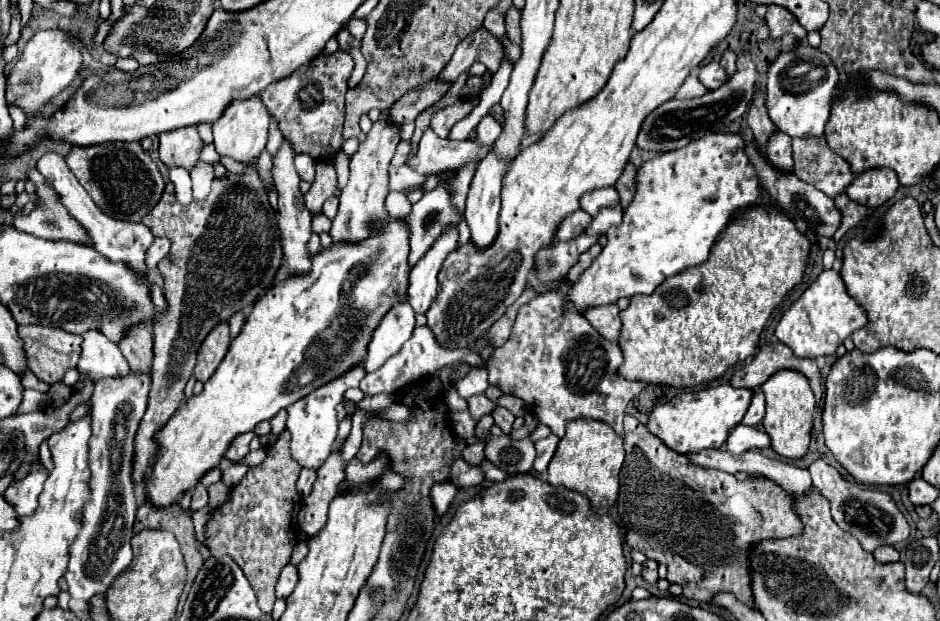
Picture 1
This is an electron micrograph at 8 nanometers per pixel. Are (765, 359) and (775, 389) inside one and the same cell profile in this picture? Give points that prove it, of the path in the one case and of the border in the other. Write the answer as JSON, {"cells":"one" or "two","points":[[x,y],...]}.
{"cells":"two","points":[[761,389],[775,373],[779,373],[782,370],[795,370],[795,373],[803,374],[803,377],[807,378],[815,395]]}

